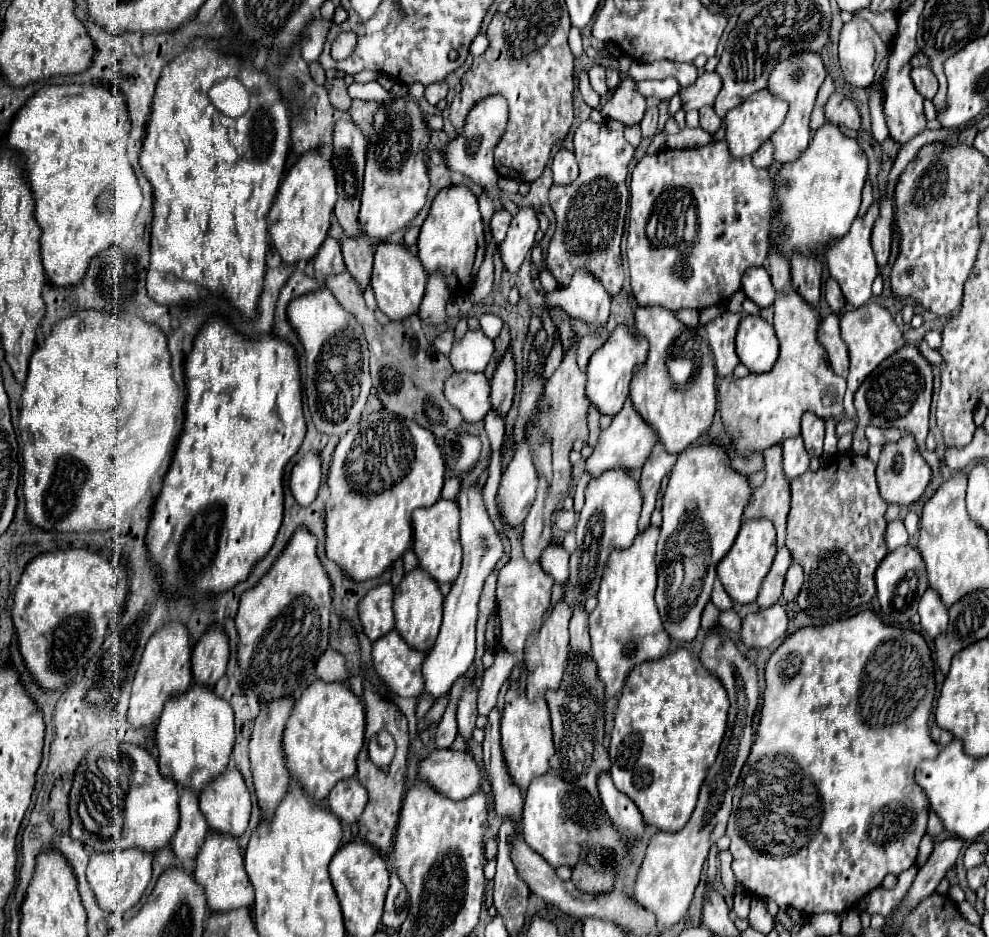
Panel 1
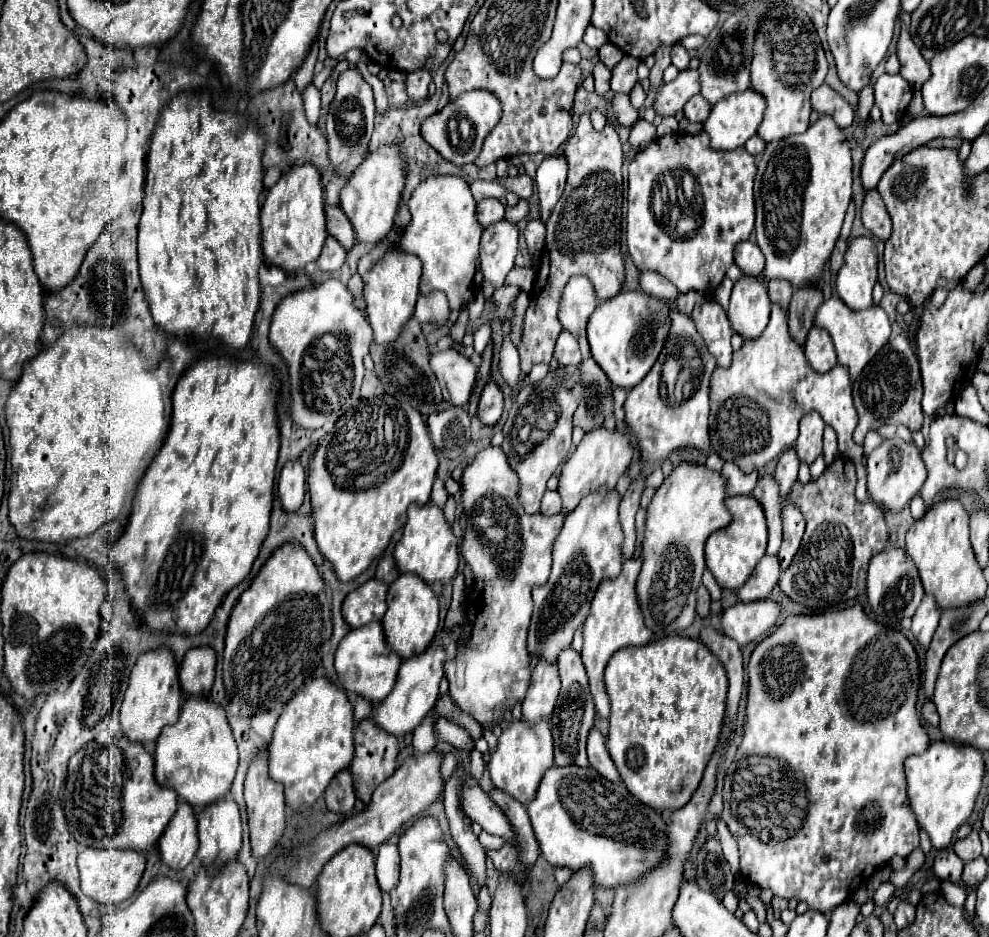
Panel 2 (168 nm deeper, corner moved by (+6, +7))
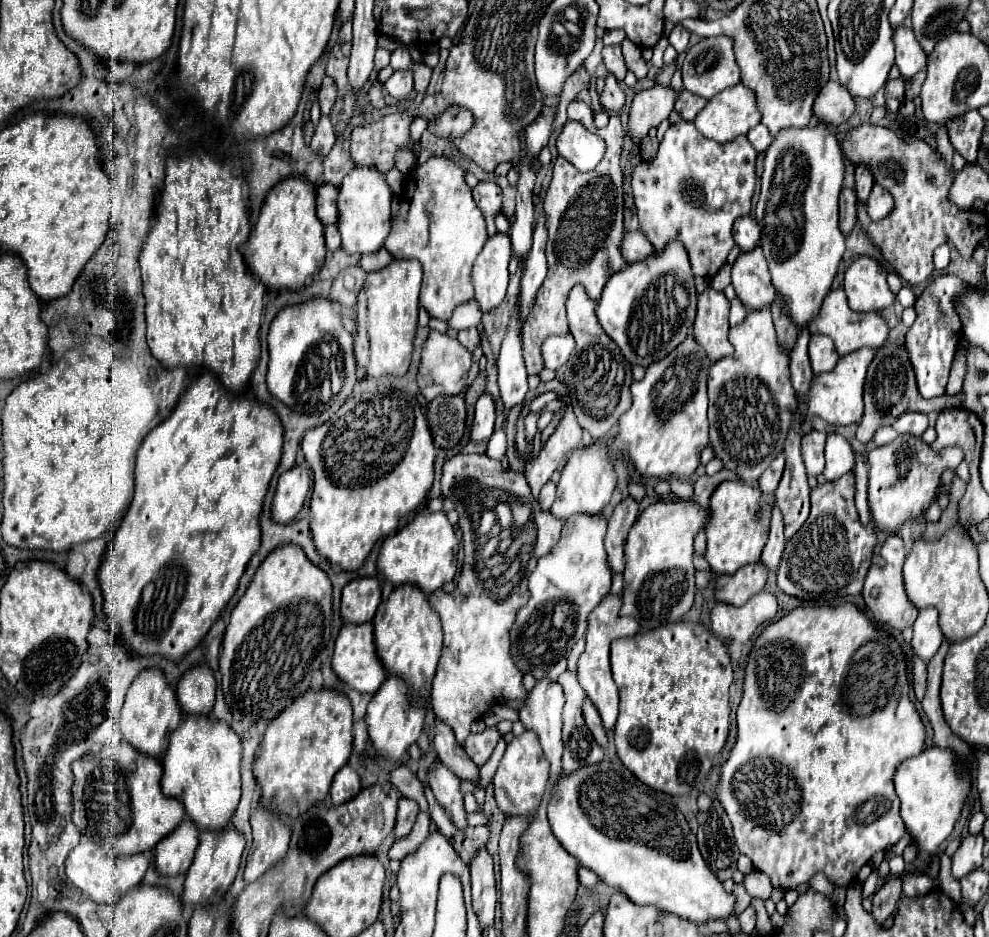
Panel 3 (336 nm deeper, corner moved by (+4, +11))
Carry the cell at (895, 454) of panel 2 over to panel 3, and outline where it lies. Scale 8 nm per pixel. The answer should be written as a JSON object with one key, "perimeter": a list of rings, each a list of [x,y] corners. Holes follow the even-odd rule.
{"perimeter":[[[899,435],[895,441],[873,447],[867,453],[869,467],[869,509],[879,531],[897,533],[903,523],[913,523],[937,499],[937,487],[945,469],[955,469],[963,461],[961,447],[933,453],[931,447],[913,435]]]}

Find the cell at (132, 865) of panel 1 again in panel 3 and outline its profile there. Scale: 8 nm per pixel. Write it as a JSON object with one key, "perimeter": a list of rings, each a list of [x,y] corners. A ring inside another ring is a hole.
{"perimeter":[[[85,839],[81,841],[67,857],[67,875],[69,879],[73,881],[73,885],[77,889],[81,889],[81,893],[85,897],[89,897],[91,901],[95,903],[109,903],[109,905],[117,905],[121,901],[121,897],[139,887],[147,867],[149,867],[149,855],[117,855],[117,857],[111,857],[107,855],[101,845]]]}

